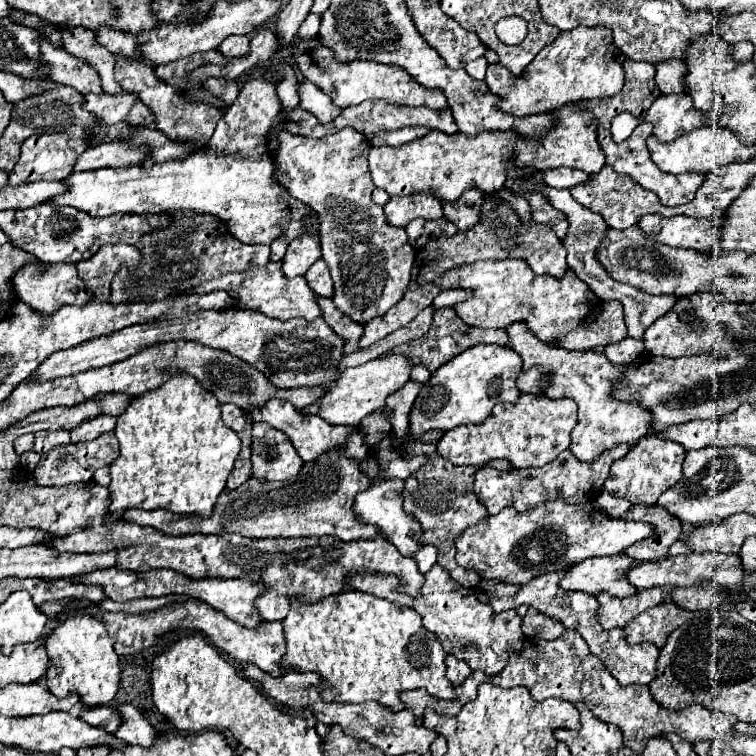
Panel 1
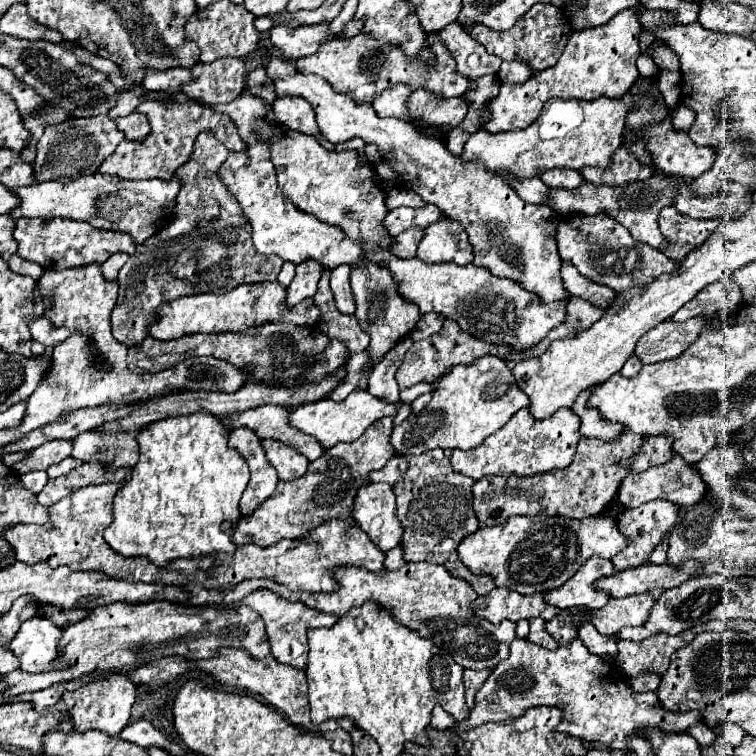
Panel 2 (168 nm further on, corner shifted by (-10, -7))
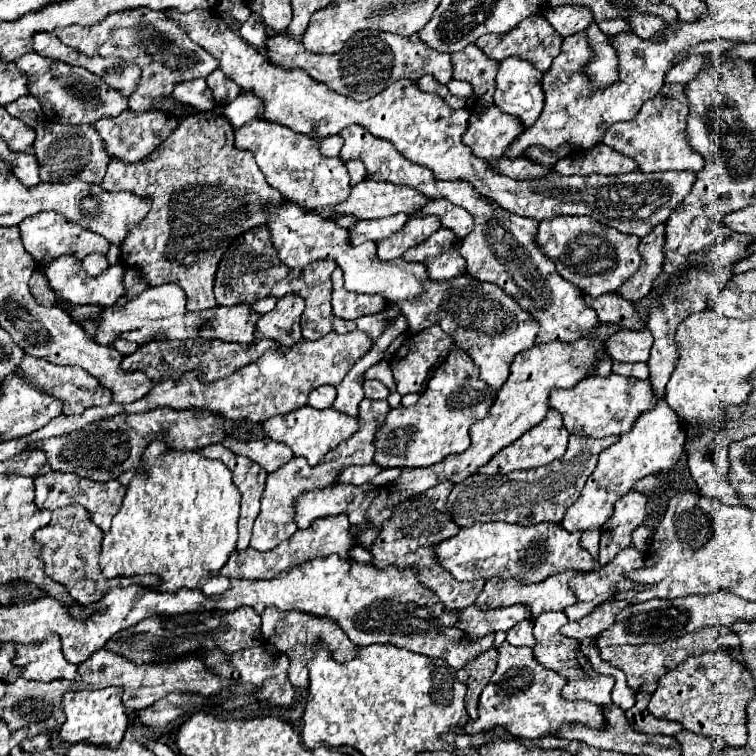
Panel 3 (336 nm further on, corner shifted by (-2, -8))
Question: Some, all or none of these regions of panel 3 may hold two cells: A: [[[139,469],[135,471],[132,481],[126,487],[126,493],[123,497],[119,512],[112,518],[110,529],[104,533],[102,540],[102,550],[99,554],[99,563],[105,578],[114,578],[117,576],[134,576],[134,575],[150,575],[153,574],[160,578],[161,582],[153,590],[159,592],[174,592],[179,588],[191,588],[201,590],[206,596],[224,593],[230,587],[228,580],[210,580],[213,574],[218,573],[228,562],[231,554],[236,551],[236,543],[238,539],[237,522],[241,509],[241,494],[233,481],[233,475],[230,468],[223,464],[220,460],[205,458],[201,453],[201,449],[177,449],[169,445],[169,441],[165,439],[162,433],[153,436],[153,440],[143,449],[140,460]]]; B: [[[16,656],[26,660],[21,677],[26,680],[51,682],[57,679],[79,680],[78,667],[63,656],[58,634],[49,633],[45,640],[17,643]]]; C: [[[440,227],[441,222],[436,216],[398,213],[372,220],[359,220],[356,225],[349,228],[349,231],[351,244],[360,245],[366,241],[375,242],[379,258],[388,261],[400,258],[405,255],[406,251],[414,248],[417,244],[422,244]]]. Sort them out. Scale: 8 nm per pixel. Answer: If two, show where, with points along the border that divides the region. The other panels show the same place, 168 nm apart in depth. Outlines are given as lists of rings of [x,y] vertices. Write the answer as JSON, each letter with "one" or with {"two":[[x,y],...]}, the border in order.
{"A":"one","B":"one","C":{"two":[[409,215],[399,229],[376,243]]}}

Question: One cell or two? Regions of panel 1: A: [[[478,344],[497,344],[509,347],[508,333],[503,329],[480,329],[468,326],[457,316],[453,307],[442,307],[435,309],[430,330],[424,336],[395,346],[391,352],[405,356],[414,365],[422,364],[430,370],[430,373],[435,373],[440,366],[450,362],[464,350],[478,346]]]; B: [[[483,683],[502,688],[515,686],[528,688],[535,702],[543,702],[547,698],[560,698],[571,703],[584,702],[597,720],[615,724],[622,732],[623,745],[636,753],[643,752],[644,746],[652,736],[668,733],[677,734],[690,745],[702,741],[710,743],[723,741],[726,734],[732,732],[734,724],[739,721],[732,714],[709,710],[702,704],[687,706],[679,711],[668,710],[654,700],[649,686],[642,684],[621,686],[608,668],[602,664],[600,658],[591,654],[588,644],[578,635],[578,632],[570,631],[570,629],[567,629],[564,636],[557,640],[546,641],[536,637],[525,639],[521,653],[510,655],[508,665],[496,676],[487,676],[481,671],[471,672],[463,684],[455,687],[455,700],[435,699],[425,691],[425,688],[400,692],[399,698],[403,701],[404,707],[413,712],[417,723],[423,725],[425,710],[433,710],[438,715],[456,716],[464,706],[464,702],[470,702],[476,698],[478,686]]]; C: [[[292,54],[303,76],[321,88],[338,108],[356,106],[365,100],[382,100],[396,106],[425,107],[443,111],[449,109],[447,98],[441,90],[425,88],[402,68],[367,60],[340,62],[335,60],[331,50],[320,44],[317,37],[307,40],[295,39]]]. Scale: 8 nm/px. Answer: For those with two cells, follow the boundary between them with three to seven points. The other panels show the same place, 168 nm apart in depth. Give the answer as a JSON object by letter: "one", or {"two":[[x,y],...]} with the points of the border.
{"A":"one","B":"one","C":"one"}

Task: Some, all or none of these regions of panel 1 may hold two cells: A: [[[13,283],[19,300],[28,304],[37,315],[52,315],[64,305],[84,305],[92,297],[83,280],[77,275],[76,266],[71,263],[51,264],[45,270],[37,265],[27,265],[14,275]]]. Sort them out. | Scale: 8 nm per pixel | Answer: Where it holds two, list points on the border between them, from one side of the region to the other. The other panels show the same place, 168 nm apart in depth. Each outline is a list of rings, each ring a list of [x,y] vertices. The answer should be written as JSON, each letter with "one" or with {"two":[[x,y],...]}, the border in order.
{"A":"one"}

